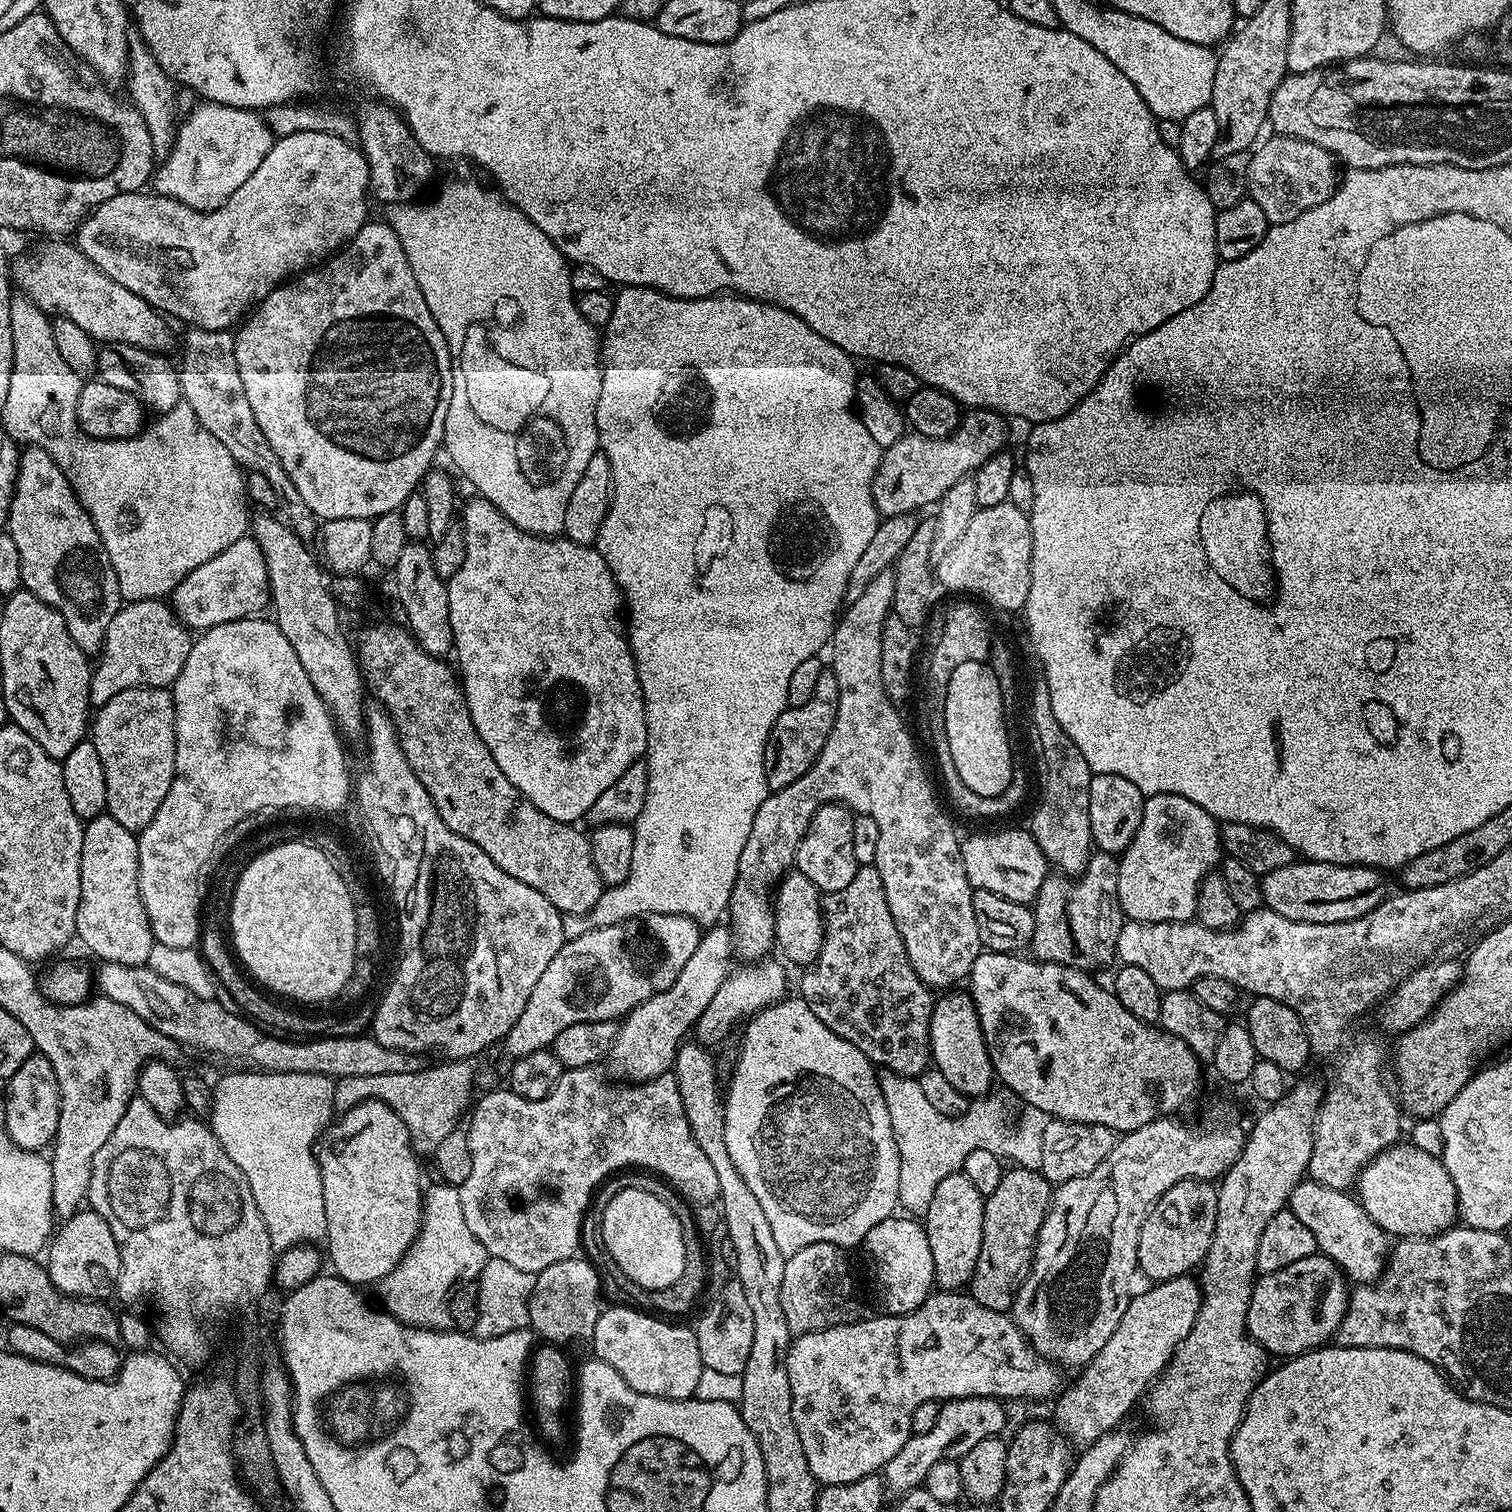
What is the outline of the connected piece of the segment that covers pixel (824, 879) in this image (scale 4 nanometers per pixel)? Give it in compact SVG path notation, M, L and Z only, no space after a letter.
M827 804L819 808L796 851L795 871L806 874L810 882L827 894L842 890L854 879L857 870L854 858L854 813L843 804Z

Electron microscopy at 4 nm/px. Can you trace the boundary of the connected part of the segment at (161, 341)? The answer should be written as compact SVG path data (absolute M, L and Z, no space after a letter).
M75 243L44 244L37 252L13 263L10 276L15 287L30 297L43 312L53 317L65 316L70 322L86 330L90 338L105 344L129 344L147 352L167 353L172 344L169 321L150 306L134 290L126 290L101 268L94 266L90 258Z

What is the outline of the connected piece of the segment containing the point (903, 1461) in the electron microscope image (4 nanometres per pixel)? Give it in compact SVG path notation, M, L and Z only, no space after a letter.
M995 1396L943 1401L938 1422L934 1422L933 1428L926 1434L913 1434L906 1446L902 1446L902 1450L898 1450L898 1454L894 1454L894 1458L886 1462L882 1475L887 1491L896 1492L895 1494L911 1492L913 1488L923 1485L926 1473L934 1467L934 1462L959 1461L972 1447L978 1446L978 1442L991 1436L999 1437L1000 1431L1008 1424L1008 1412L1004 1408L1007 1407Z

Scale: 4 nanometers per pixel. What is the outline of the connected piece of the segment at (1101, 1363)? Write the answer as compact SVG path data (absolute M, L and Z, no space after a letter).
M1189 1274L1153 1283L1148 1286L1152 1288L1146 1289L1145 1292L1137 1291L1129 1299L1126 1314L1122 1314L1122 1322L1118 1322L1118 1330L1114 1330L1114 1334L1110 1334L1106 1346L1102 1346L1102 1350L1098 1350L1096 1357L1089 1364L1083 1365L1076 1385L1073 1388L1065 1387L1055 1401L1057 1404L1054 1423L1060 1429L1065 1440L1073 1445L1080 1444L1079 1446L1098 1442L1098 1438L1102 1438L1102 1434L1119 1429L1123 1425L1120 1423L1123 1422L1124 1415L1139 1400L1141 1403L1142 1397L1155 1384L1160 1373L1164 1371L1164 1367L1172 1361L1172 1357L1175 1356L1180 1344L1186 1338L1186 1334L1190 1334L1190 1330L1194 1326L1194 1318L1198 1318L1202 1288L1197 1277L1196 1280L1194 1277L1195 1275Z

